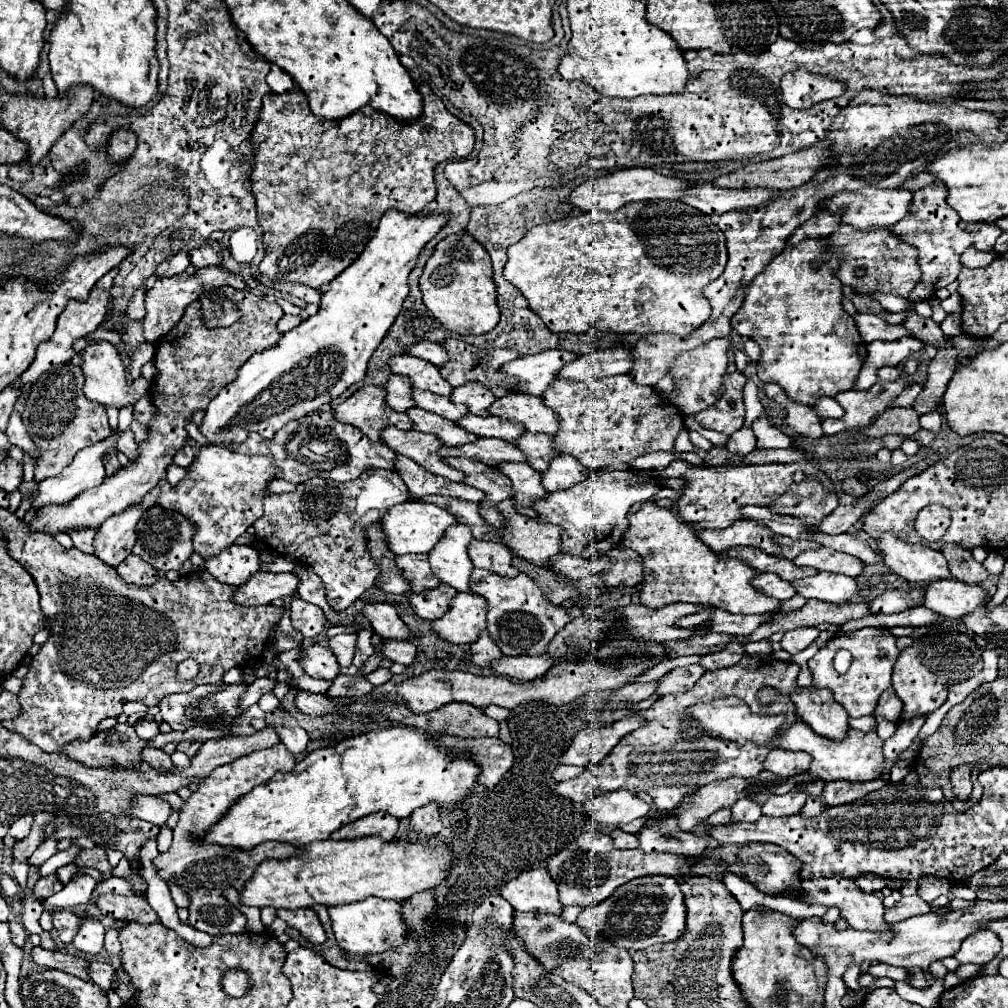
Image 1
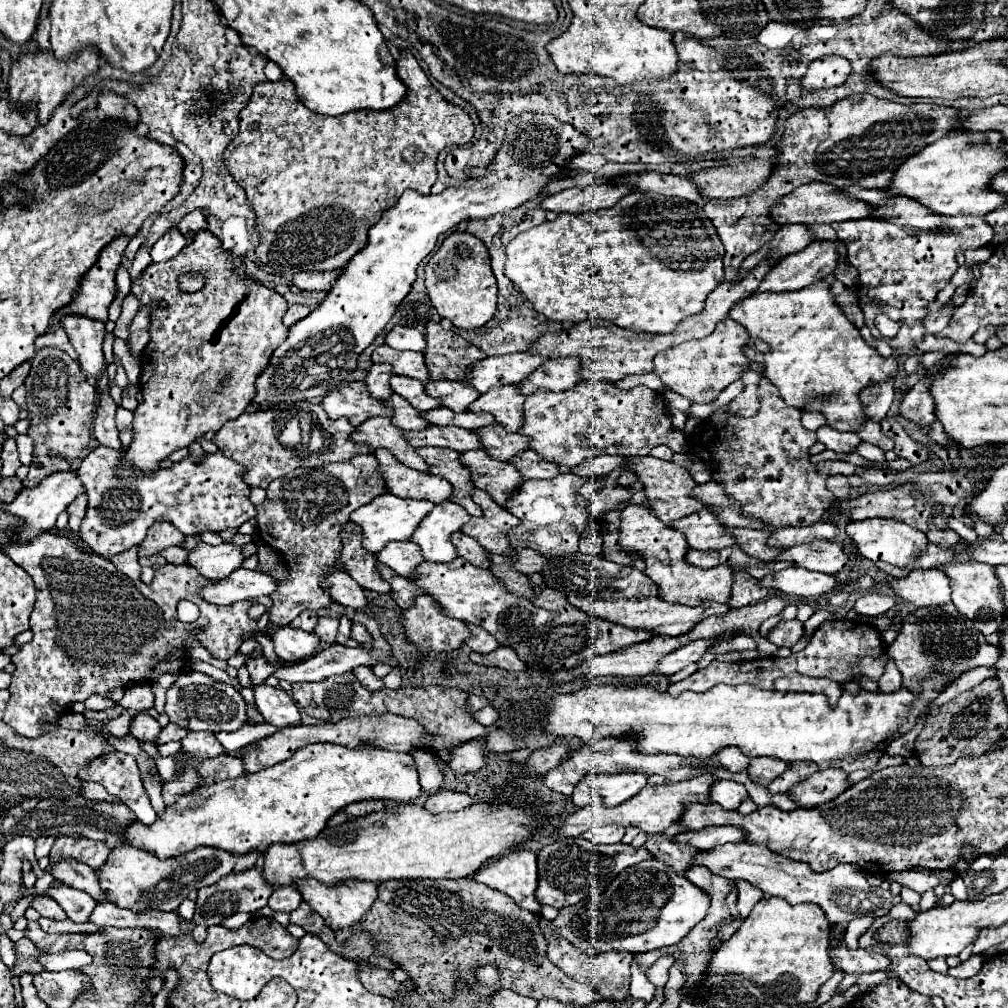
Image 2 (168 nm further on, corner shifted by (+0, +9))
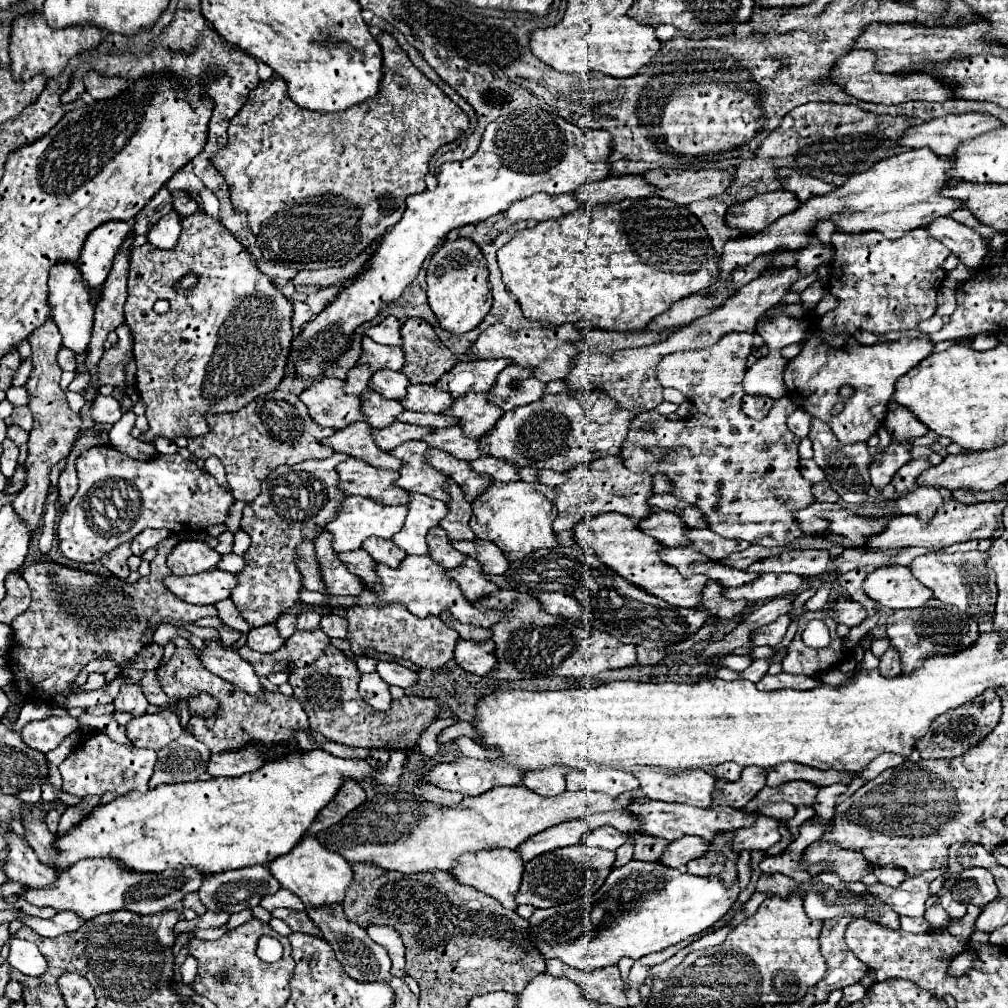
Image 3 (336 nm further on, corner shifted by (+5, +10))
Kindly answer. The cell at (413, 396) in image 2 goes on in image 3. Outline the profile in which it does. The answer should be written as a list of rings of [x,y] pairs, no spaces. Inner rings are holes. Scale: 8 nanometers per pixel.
[[[376,371],[370,379],[370,389],[380,393],[382,397],[388,399],[398,399],[402,401],[406,397],[406,389],[408,389],[410,381],[408,377],[404,377],[404,373],[400,371]]]

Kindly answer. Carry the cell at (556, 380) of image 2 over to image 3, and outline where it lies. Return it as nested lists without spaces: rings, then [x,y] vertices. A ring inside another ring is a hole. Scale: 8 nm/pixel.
[[[510,365],[496,379],[496,387],[490,391],[492,403],[504,411],[528,405],[546,395],[546,383],[534,377],[534,371],[520,365]]]

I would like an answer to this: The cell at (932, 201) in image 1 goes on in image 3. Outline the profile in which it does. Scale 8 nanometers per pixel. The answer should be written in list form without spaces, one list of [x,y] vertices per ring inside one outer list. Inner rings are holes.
[[[912,229],[900,239],[886,239],[880,231],[834,231],[830,241],[836,247],[836,255],[828,291],[838,297],[840,305],[820,319],[822,329],[848,333],[864,329],[886,335],[890,331],[918,329],[920,321],[936,313],[936,293],[946,277],[942,263],[950,251],[928,237],[924,229]]]

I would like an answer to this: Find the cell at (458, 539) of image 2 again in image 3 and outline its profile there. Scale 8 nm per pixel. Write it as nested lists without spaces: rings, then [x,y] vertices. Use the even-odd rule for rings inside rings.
[[[432,527],[428,533],[428,545],[430,545],[430,555],[440,561],[446,569],[456,569],[464,563],[464,553],[456,551],[448,533],[440,527]]]

